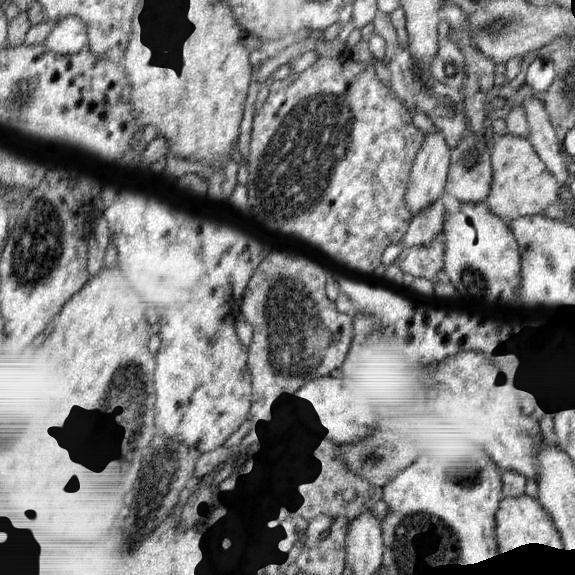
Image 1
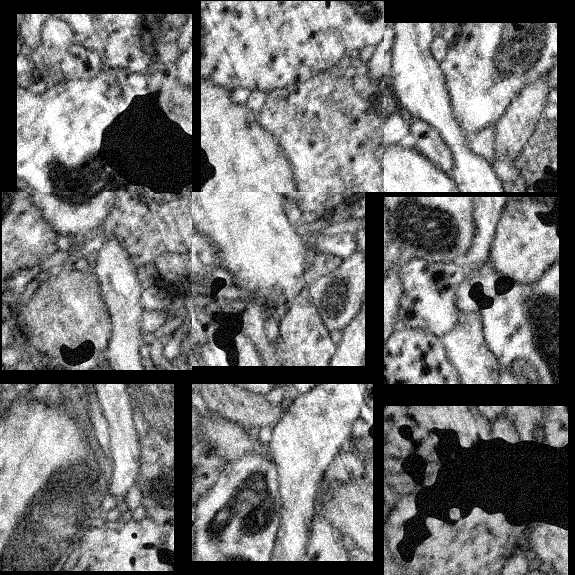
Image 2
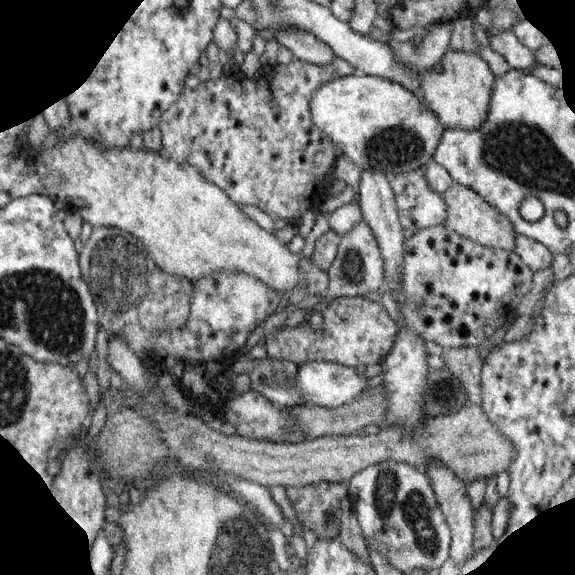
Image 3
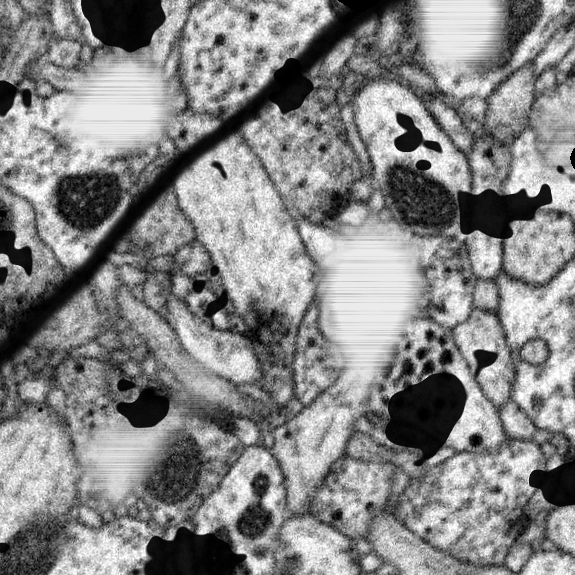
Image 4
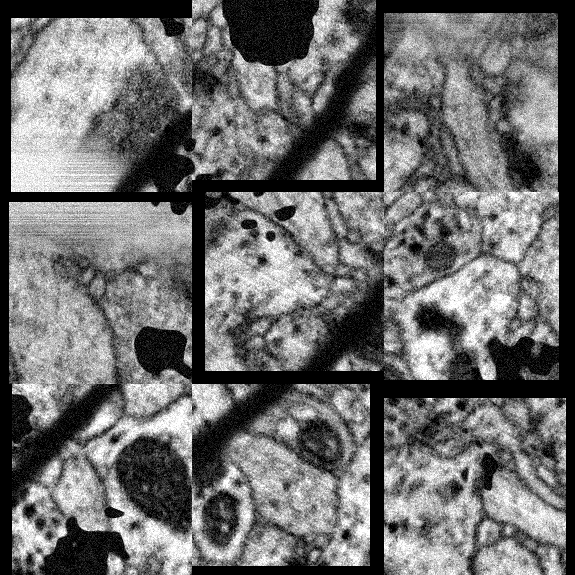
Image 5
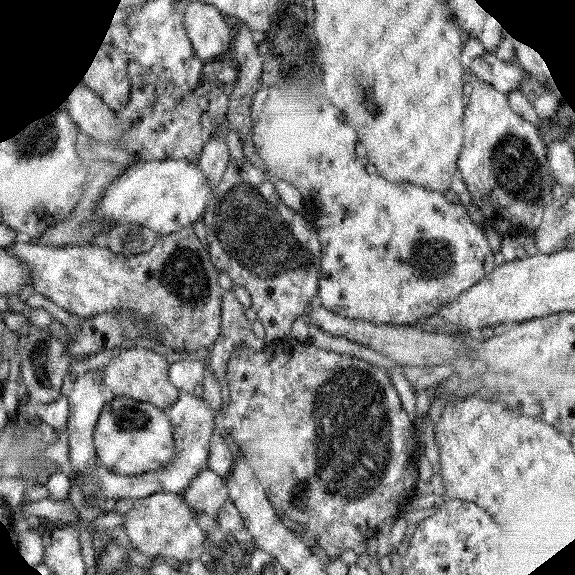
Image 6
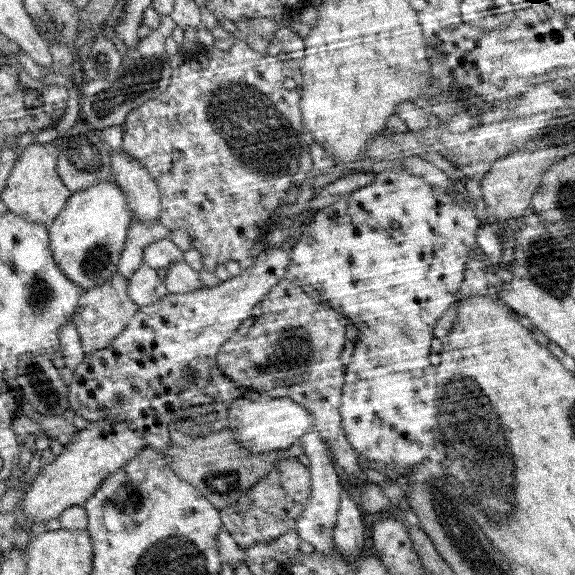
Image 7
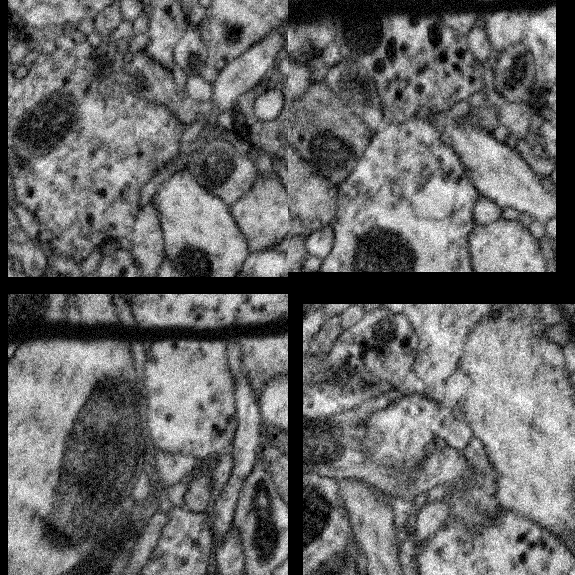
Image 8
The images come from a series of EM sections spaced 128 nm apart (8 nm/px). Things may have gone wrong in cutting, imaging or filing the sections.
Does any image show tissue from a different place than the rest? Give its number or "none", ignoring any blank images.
none

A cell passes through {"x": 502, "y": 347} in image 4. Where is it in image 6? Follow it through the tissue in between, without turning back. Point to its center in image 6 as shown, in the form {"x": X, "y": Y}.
{"x": 143, "y": 374}

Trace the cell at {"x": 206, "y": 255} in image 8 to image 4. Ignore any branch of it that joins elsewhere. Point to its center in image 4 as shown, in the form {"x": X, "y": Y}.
{"x": 426, "y": 180}

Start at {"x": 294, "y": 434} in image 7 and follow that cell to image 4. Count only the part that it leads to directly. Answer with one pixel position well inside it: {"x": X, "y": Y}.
{"x": 226, "y": 353}

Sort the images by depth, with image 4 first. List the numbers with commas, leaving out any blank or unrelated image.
4, 2, 3, 5, 8, 7, 1, 6

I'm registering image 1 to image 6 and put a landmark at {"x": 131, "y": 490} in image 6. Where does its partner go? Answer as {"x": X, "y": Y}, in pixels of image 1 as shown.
{"x": 523, "y": 224}

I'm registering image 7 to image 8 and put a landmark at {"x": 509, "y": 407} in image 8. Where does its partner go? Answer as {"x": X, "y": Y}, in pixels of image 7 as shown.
{"x": 368, "y": 91}

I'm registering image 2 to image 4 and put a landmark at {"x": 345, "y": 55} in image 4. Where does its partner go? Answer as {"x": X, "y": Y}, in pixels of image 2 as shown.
{"x": 375, "y": 80}

